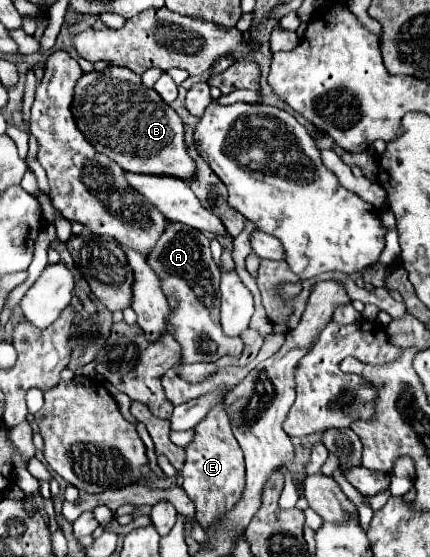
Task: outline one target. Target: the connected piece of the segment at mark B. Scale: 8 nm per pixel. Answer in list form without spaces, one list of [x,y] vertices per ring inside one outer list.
[[[111,66],[103,72],[91,70],[77,80],[71,112],[85,140],[115,160],[127,172],[167,174],[189,180],[195,176],[195,162],[183,142],[183,124],[177,112],[147,88],[139,74],[129,68]]]

